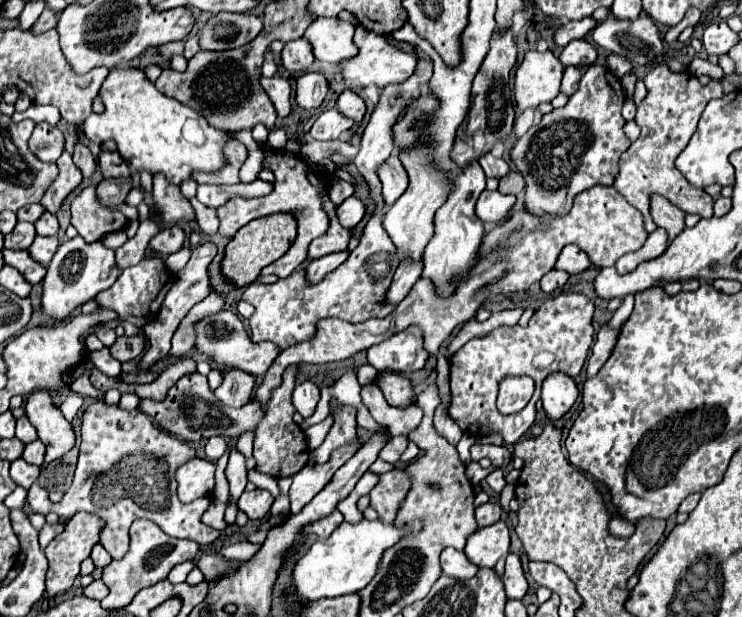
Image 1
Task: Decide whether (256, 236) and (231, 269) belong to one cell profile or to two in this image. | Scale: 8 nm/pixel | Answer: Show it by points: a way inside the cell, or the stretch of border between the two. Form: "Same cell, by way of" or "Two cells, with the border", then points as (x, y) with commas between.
Same cell, by way of (249, 256)

